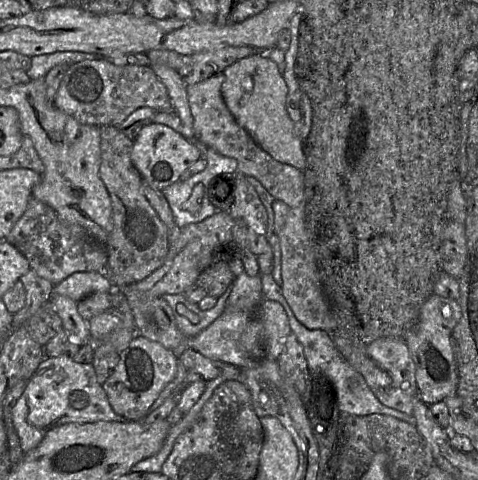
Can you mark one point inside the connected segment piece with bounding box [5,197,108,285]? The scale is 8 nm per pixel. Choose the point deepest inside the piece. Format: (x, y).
(55, 250)

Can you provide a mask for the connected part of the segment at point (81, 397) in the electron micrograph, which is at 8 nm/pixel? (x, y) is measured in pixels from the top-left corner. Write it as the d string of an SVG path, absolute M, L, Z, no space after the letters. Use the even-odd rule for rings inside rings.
M64 354L41 361L12 410L12 423L24 453L36 448L46 433L57 426L98 421L130 422L112 409L92 364L74 362Z

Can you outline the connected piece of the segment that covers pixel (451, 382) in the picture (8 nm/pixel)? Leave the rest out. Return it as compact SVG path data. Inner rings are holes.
M430 295L424 302L417 324L403 337L415 364L418 396L427 405L456 396L459 377L452 331L461 319L461 308L456 300Z

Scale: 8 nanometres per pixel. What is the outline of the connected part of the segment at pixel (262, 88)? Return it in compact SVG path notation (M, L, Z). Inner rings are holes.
M257 51L255 54L228 66L223 74L225 80L221 86L221 94L237 124L274 160L304 171L307 167L307 161L303 151L303 140L295 134L294 123L286 110L286 100L289 95L288 87L276 63L268 57L266 52Z

